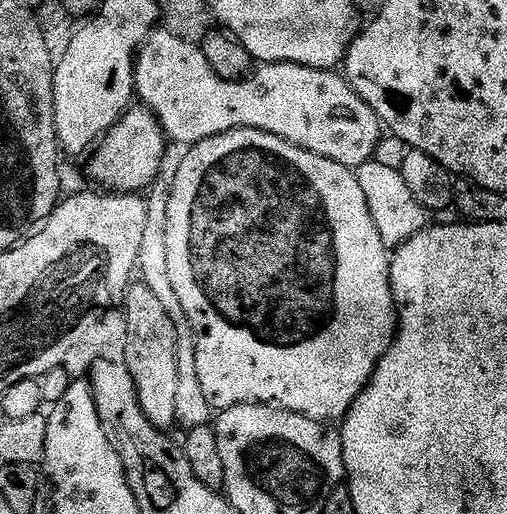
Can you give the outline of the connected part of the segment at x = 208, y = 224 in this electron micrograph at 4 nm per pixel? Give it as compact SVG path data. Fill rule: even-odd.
M235 128L229 132L222 132L217 136L211 136L207 140L196 143L186 153L187 156L181 159L179 171L176 173L174 185L172 185L171 196L168 203L168 257L169 257L169 278L172 281L172 293L174 302L179 302L181 310L187 314L191 327L199 340L195 343L195 371L199 374L198 390L215 409L226 409L236 407L242 403L265 403L281 407L285 411L296 411L299 415L308 415L310 419L320 421L342 420L355 398L359 396L364 387L371 382L371 376L375 368L379 366L380 359L387 354L389 346L389 335L387 339L387 322L393 319L393 300L391 297L391 273L389 270L389 249L381 241L381 233L377 233L377 225L373 225L373 217L369 213L369 205L365 201L365 193L361 193L361 185L357 181L355 171L352 168L341 165L329 157L321 157L317 153L307 151L303 147L293 145L285 141L280 135L262 131L259 128Z

